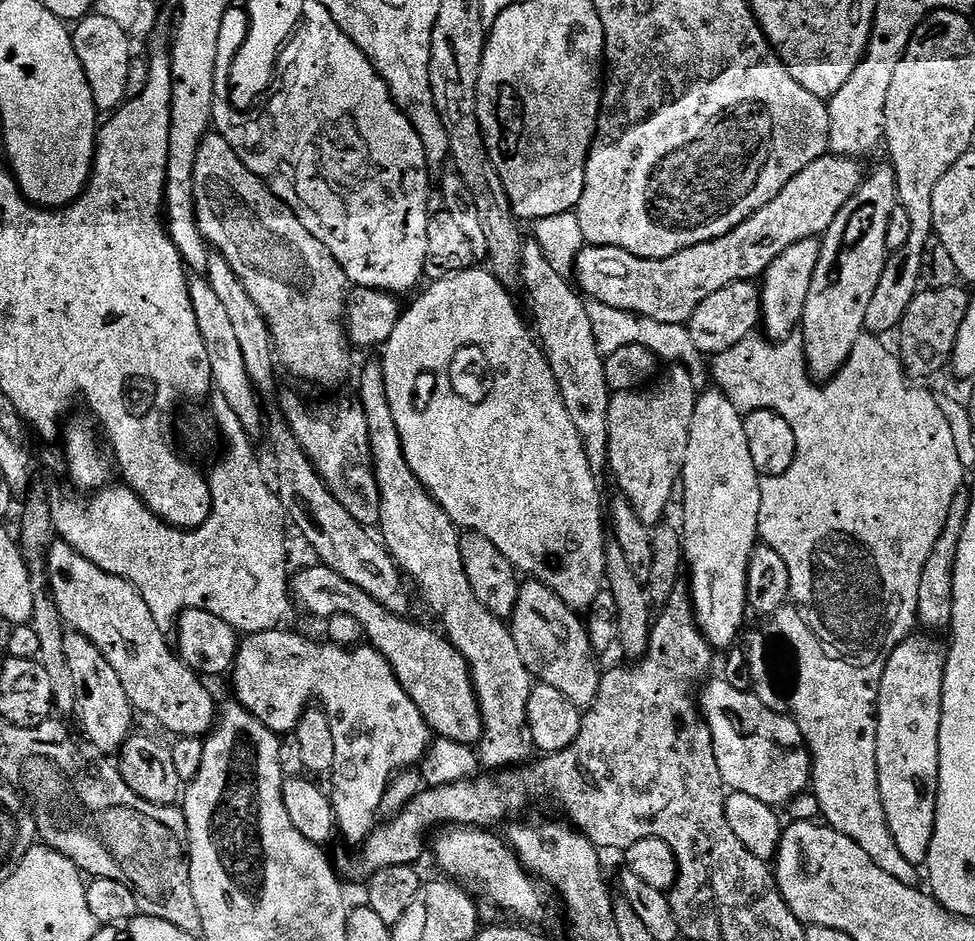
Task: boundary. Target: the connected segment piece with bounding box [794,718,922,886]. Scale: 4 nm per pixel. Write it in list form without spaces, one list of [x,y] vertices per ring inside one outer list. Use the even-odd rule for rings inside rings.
[[[794,718],[794,724],[797,729],[806,729],[802,740],[812,757],[810,792],[816,795],[816,804],[828,827],[837,828],[846,838],[858,842],[874,858],[874,866],[886,870],[890,878],[919,885],[922,876],[916,873],[917,865],[902,858],[902,850],[898,850],[884,817],[884,801],[880,798],[880,781],[876,775],[875,724],[864,724],[859,730],[856,720],[840,718]]]

